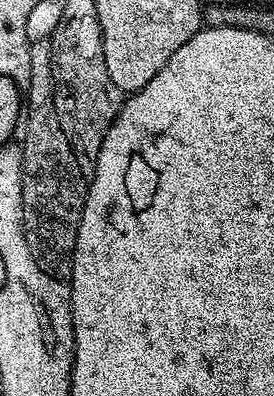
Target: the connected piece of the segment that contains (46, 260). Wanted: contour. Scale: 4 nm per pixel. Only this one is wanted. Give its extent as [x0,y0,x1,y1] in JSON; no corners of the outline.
[20,50,88,272]

